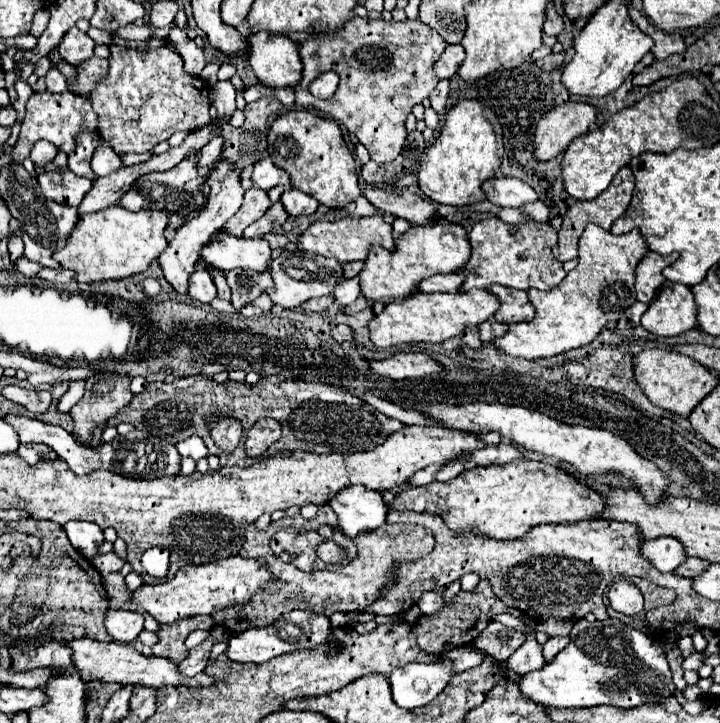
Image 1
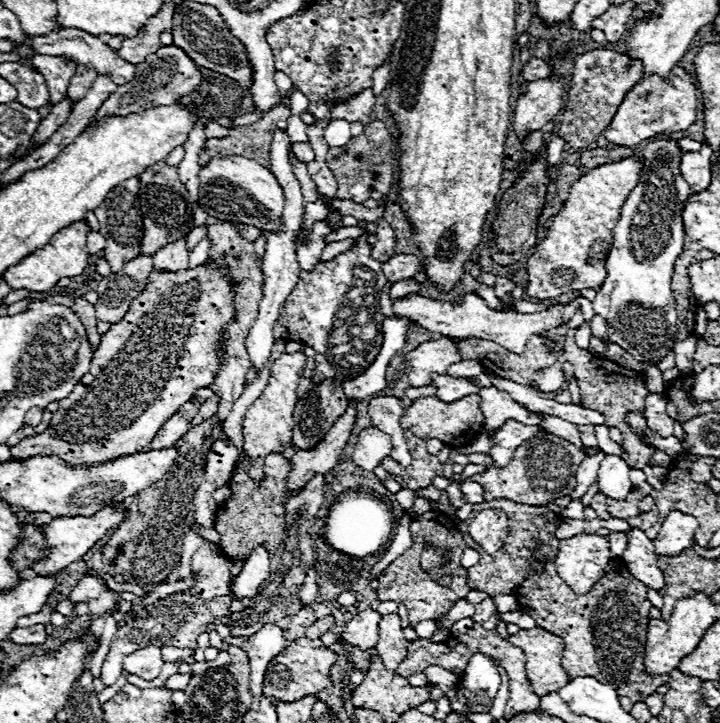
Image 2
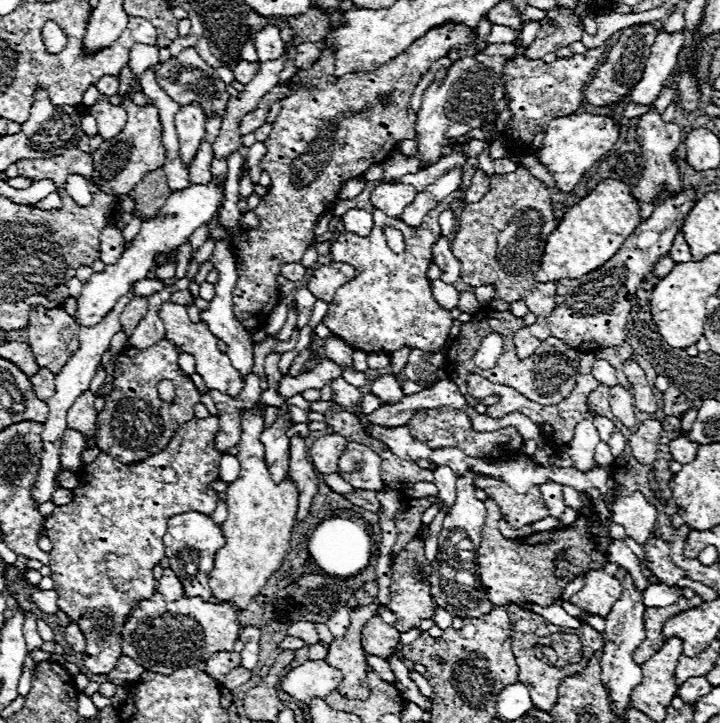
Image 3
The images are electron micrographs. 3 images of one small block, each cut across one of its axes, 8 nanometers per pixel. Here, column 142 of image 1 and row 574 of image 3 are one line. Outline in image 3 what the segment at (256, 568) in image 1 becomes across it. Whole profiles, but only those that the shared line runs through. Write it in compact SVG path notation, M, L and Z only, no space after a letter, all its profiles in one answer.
M586 570L584 586L578 590L570 602L598 616L608 616L614 602L622 596L622 584L604 570Z

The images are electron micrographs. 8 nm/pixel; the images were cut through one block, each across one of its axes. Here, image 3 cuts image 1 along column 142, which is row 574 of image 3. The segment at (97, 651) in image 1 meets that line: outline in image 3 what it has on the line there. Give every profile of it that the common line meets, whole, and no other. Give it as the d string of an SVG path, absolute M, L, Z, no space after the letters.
M650 538L648 544L644 544L644 556L654 576L666 586L676 586L682 578L686 578L686 574L670 560L668 552L670 552L670 544L666 540Z

